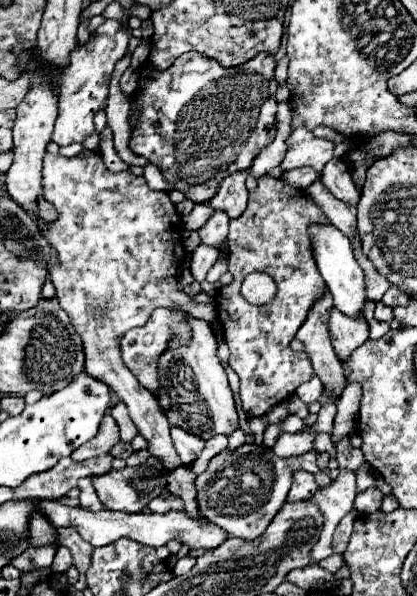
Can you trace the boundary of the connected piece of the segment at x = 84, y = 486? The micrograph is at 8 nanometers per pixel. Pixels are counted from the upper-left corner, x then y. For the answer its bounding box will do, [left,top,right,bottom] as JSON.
[79,478,103,512]

